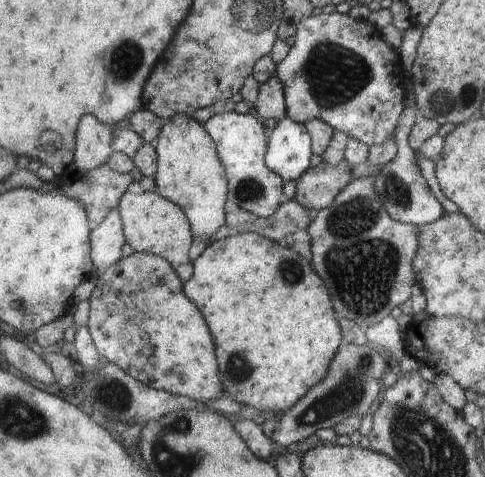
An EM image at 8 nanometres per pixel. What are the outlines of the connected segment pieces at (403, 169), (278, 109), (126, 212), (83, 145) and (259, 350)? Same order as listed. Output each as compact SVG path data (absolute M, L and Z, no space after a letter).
M406 92L405 104L403 104L403 110L401 110L401 118L397 122L397 130L395 130L394 134L395 156L387 164L381 165L379 172L374 176L372 182L373 190L375 190L375 194L379 197L379 202L381 202L381 206L387 212L387 216L390 216L394 221L410 224L414 227L421 224L429 224L429 222L441 218L441 214L444 212L437 199L429 191L425 180L421 177L415 153L407 144L409 131L417 117L415 115L418 115L418 113L415 109L413 98L407 95Z
M276 75L269 80L258 83L258 93L255 100L250 104L252 113L261 119L271 118L278 121L285 116L285 99L283 98L283 86Z
M144 190L136 194L127 191L120 200L120 205L126 242L134 252L161 256L168 260L174 269L181 264L193 262L190 254L196 245L195 234L191 230L191 222L186 212L179 208L178 204L163 198L159 193Z
M87 114L78 126L73 166L77 174L87 174L107 161L114 153L112 126L101 124L93 114Z
M253 233L234 234L223 238L223 240L211 242L193 263L193 278L184 283L184 291L187 298L191 302L195 302L195 306L199 304L199 308L203 308L203 316L207 316L207 324L211 324L211 332L215 332L215 356L219 356L219 368L223 368L223 388L227 388L227 392L221 392L219 397L229 396L233 401L239 402L241 406L249 406L265 414L282 414L288 408L291 408L311 386L323 380L329 368L330 360L338 346L343 342L339 326L333 318L331 302L329 302L329 296L327 296L327 290L325 290L323 282L313 272L309 262L303 260L299 254L295 254L293 250L283 244L267 240L267 238Z

